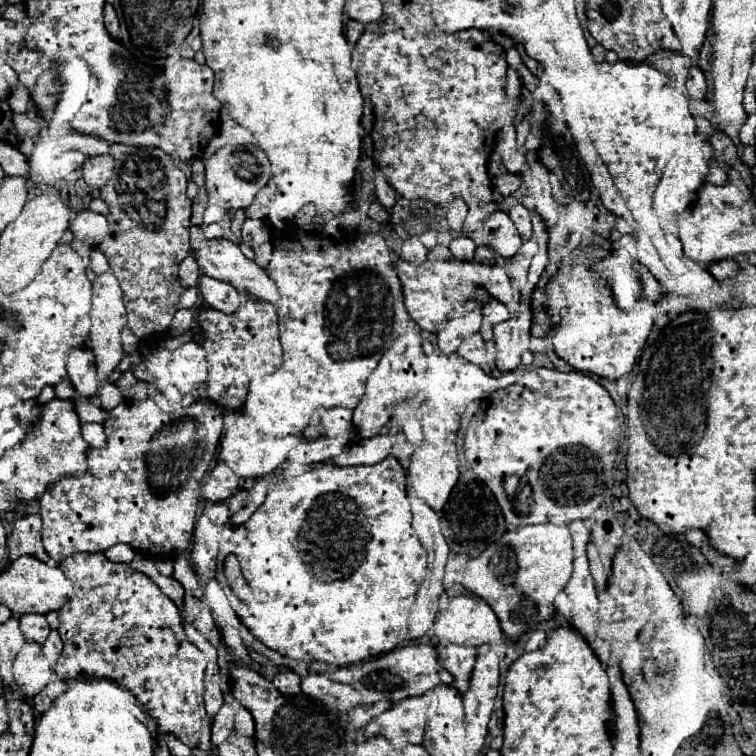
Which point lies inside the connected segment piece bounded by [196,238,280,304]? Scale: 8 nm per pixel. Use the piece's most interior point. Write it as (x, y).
(220, 259)

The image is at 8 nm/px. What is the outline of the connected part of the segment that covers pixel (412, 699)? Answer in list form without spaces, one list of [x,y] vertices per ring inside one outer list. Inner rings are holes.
[[[430,694],[406,696],[404,700],[396,702],[388,712],[378,716],[378,722],[382,724],[382,734],[396,748],[404,748],[406,744],[422,744],[430,704]]]

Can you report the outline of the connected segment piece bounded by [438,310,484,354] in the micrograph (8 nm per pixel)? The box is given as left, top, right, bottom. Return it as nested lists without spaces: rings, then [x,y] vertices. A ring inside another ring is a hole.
[[[478,310],[466,316],[448,320],[438,332],[438,350],[442,354],[454,354],[468,336],[478,334],[482,322],[484,322],[484,316]]]

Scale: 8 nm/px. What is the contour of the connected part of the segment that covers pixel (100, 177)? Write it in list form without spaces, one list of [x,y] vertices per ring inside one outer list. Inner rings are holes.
[[[102,154],[102,156],[94,156],[94,158],[86,158],[84,166],[82,166],[82,178],[86,180],[86,184],[90,186],[104,186],[110,170],[112,170],[114,158],[110,154]]]

